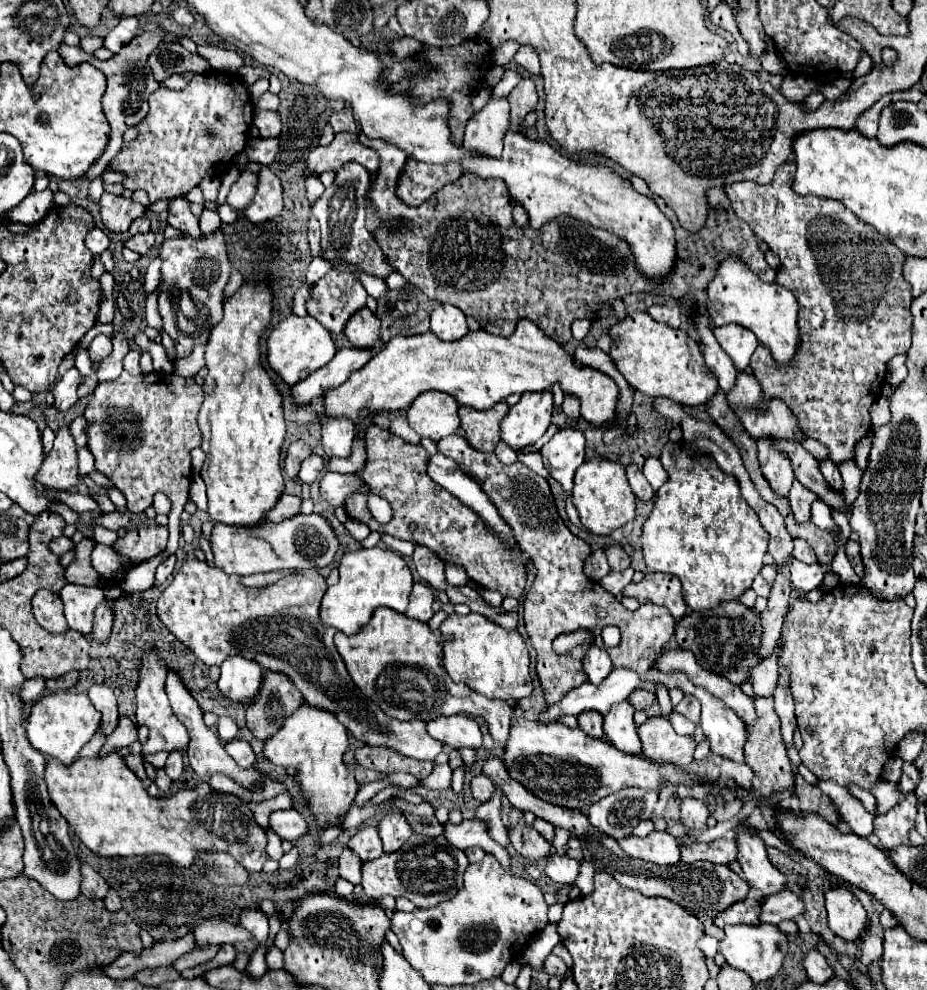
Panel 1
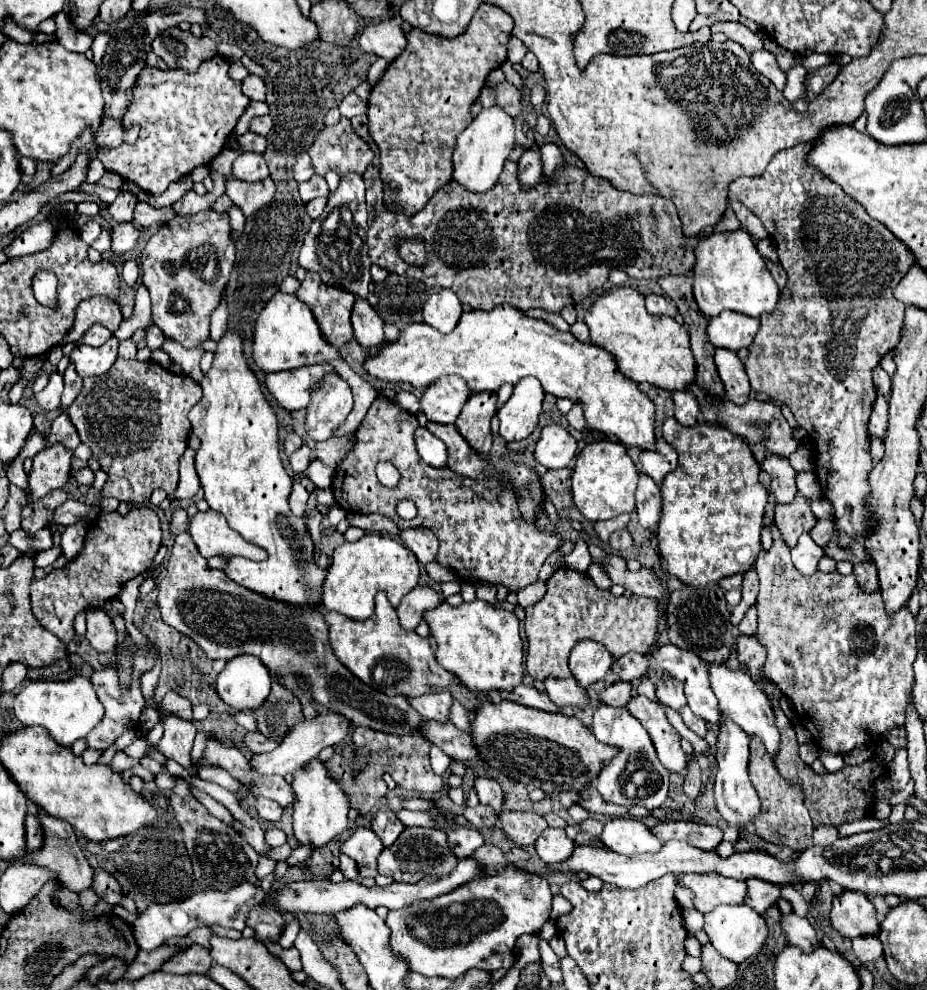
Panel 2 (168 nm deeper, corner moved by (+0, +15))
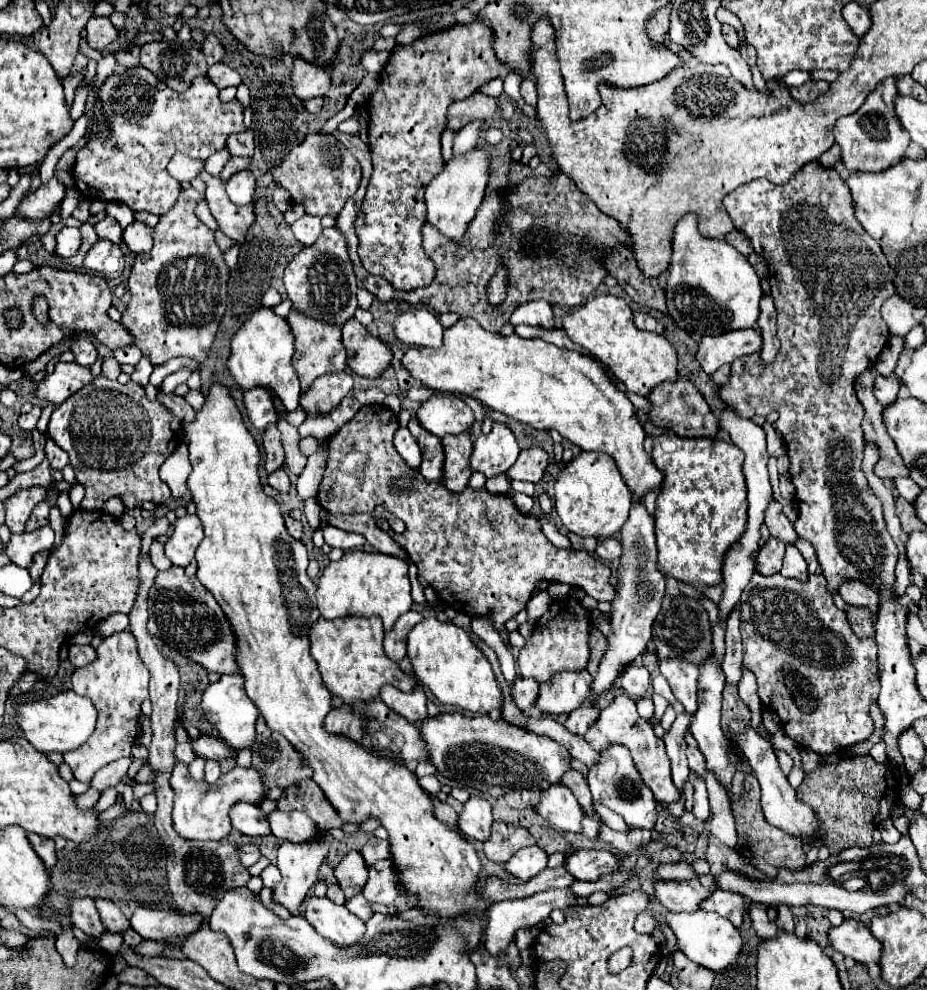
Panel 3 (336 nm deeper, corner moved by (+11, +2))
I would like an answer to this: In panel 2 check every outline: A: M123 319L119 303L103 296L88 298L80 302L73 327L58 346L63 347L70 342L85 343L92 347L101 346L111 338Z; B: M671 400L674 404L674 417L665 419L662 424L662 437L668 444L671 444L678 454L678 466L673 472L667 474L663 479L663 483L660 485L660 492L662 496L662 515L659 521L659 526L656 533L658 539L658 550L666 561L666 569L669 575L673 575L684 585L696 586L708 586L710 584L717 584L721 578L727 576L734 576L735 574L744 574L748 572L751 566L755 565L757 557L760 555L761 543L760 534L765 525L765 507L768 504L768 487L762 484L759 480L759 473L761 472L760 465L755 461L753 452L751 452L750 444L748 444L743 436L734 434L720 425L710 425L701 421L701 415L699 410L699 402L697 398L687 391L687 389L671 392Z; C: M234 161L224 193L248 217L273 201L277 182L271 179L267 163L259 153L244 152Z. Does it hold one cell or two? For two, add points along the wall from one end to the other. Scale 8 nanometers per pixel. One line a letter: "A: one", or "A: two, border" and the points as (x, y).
A: two, border (111, 333), (104, 325), (95, 323), (82, 336), (80, 342)
B: two, border (674, 416), (683, 425), (693, 425), (701, 421)
C: two, border (232, 176), (247, 182), (258, 182), (269, 177)

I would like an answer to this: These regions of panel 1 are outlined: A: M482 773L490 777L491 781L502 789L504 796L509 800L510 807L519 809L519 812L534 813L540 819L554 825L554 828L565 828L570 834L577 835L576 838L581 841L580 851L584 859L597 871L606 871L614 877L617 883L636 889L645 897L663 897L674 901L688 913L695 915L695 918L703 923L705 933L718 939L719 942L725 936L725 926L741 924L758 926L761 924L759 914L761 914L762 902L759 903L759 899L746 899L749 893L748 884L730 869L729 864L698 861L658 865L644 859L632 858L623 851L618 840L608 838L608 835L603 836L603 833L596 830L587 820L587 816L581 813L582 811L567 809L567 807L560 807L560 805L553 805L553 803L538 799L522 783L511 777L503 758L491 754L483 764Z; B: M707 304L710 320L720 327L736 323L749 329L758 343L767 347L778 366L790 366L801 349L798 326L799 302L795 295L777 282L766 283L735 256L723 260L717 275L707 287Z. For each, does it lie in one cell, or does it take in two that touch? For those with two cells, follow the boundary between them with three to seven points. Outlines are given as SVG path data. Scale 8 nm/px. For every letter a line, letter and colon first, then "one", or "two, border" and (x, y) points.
A: two, border (745, 898), (738, 900), (729, 908), (723, 910), (713, 920), (718, 927), (723, 929)
B: one

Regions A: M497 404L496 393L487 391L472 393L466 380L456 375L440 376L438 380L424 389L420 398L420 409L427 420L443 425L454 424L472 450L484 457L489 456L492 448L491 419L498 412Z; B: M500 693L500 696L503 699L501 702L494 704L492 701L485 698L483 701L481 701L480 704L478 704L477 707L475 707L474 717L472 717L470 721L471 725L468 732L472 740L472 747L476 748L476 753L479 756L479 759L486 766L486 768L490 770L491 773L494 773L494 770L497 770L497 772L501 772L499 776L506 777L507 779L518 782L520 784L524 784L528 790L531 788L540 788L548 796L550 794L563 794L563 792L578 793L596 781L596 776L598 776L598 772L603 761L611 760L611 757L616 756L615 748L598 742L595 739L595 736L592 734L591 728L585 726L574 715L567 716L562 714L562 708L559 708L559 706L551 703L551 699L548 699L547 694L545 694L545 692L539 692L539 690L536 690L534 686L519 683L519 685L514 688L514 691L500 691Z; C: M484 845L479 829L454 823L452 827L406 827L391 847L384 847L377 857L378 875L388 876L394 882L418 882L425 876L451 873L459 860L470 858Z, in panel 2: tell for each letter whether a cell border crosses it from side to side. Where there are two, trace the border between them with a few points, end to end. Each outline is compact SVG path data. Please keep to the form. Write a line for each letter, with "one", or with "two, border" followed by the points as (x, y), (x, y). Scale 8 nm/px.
A: two, border (472, 393), (463, 404), (454, 423)
B: two, border (503, 700), (506, 699), (547, 712), (561, 713)
C: two, border (443, 828), (442, 830), (446, 836), (446, 845), (458, 860)

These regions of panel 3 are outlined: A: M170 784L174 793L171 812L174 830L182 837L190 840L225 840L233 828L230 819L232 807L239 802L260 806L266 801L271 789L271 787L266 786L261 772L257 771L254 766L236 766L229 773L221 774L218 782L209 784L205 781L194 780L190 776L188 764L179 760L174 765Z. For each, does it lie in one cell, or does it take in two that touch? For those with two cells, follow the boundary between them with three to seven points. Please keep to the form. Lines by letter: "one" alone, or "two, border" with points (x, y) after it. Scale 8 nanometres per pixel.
A: one

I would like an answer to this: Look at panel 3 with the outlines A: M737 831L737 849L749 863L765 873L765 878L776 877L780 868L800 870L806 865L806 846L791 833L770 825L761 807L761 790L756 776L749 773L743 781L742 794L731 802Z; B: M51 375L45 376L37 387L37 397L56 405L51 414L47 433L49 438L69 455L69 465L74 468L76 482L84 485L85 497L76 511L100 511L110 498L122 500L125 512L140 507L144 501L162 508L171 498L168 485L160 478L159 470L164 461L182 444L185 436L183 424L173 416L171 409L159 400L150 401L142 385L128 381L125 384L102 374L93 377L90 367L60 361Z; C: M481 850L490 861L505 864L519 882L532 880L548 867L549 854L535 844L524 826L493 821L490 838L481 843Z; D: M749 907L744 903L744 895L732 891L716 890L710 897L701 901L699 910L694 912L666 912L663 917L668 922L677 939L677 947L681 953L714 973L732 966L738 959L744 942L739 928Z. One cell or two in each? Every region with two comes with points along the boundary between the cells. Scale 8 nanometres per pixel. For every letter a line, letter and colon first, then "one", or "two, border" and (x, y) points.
A: one
B: two, border (93, 377), (82, 388), (56, 406)
C: two, border (535, 844), (520, 848), (504, 863)
D: two, border (699, 910), (716, 912), (727, 918), (738, 928)

